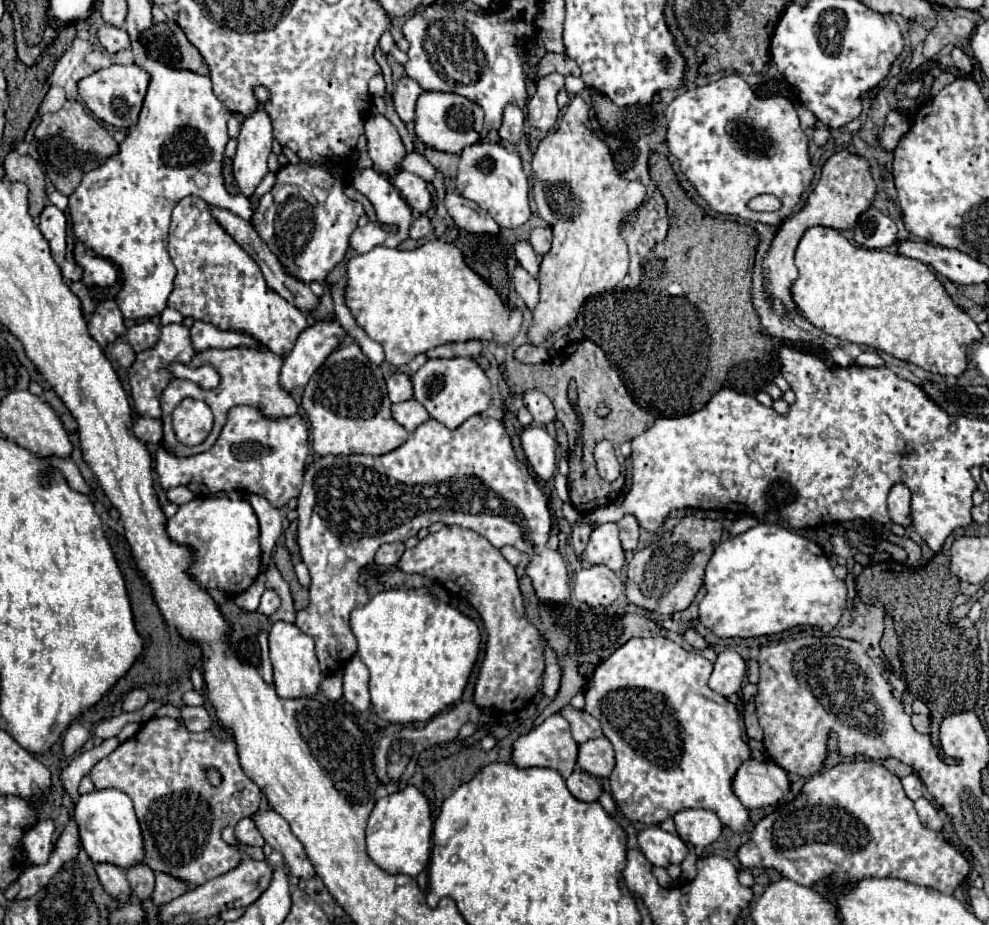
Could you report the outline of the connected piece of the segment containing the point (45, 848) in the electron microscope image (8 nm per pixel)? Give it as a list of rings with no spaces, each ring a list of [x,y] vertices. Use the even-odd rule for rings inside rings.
[[[47,818],[43,820],[43,824],[35,824],[24,834],[21,842],[29,854],[31,864],[45,864],[49,860],[53,830],[55,830],[55,820]]]

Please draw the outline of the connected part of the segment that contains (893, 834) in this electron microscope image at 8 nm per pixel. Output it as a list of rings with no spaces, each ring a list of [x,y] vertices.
[[[877,760],[837,764],[835,768],[813,774],[791,802],[775,806],[773,812],[755,824],[747,844],[739,846],[737,858],[745,868],[773,868],[785,878],[817,890],[823,890],[821,882],[829,878],[829,874],[835,874],[837,878],[891,876],[939,890],[941,894],[953,894],[971,870],[963,854],[947,844],[941,832],[933,832],[919,822],[915,806],[907,798],[899,776],[889,772]]]

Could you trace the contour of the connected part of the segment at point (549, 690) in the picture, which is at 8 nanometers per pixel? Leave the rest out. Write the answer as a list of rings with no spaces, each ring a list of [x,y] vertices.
[[[545,646],[545,662],[547,662],[547,678],[543,682],[543,692],[547,698],[553,698],[557,696],[557,690],[559,690],[559,664],[557,664],[557,658],[553,654],[553,650],[549,646]]]

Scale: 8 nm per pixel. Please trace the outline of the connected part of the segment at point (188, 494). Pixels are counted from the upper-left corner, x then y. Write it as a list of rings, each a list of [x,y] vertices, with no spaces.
[[[177,486],[177,488],[167,490],[167,498],[169,498],[169,502],[173,502],[173,504],[181,506],[181,504],[191,502],[191,500],[195,498],[195,494],[193,494],[187,486]]]

